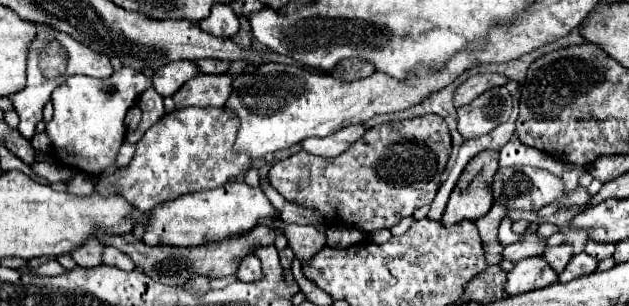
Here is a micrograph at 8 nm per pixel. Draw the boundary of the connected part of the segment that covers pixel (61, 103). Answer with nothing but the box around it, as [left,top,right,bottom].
[45,67,151,177]

